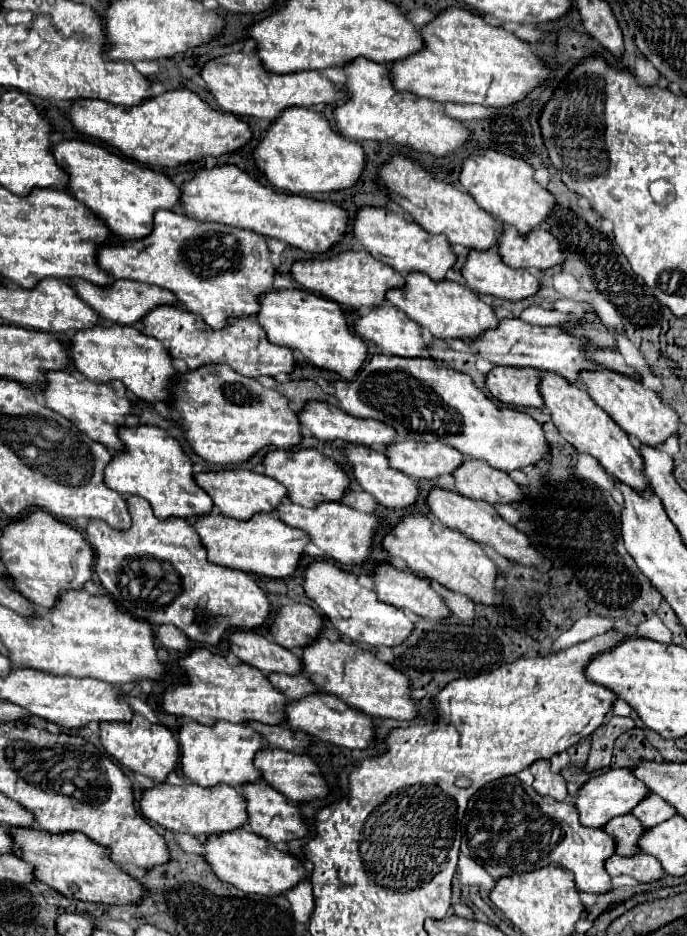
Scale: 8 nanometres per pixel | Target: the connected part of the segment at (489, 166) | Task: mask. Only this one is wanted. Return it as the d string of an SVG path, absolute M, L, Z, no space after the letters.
M481 150L481 154L467 158L463 162L459 182L475 198L475 202L485 208L485 212L507 226L515 226L521 234L533 232L551 216L553 208L557 206L555 196L535 182L533 168L525 160L493 150Z

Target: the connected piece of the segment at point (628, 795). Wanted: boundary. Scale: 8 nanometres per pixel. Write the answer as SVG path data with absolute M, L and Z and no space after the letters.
M615 768L601 776L591 778L579 790L579 798L577 798L575 806L579 810L579 818L581 818L583 826L603 828L603 824L607 824L611 818L629 814L635 808L635 804L639 804L639 800L643 800L645 796L649 796L649 788L641 780L637 780L629 768Z

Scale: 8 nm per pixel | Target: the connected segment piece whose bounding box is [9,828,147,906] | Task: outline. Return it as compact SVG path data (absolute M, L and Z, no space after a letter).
M15 828L9 830L13 832L13 840L15 840L15 854L27 862L31 862L37 870L35 876L39 882L55 888L57 892L61 892L67 898L77 898L77 900L87 900L87 902L95 902L95 904L107 904L107 906L125 906L125 904L139 904L143 900L143 896L147 894L147 890L143 890L143 886L139 884L139 880L131 878L125 870L121 870L113 860L111 854L95 844L93 840L89 840L83 834L49 834L49 832L39 832L33 828Z

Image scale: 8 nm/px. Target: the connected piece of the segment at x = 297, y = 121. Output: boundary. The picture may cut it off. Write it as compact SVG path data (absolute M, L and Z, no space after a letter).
M287 108L255 148L255 162L277 190L287 194L317 194L355 186L365 170L367 156L361 144L333 132L323 114L311 108Z

